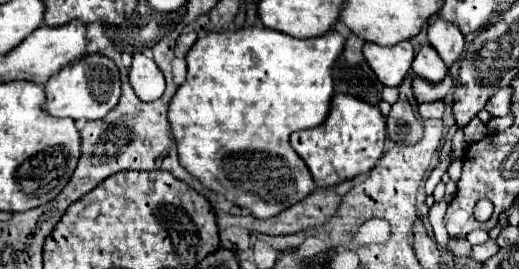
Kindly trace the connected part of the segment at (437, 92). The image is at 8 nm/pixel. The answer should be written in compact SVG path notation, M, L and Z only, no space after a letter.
M412 74L412 92L414 92L414 98L422 104L422 102L434 102L434 100L440 100L444 98L450 90L454 88L454 80L450 76L444 78L444 82L438 82L438 84L432 84L416 74Z

